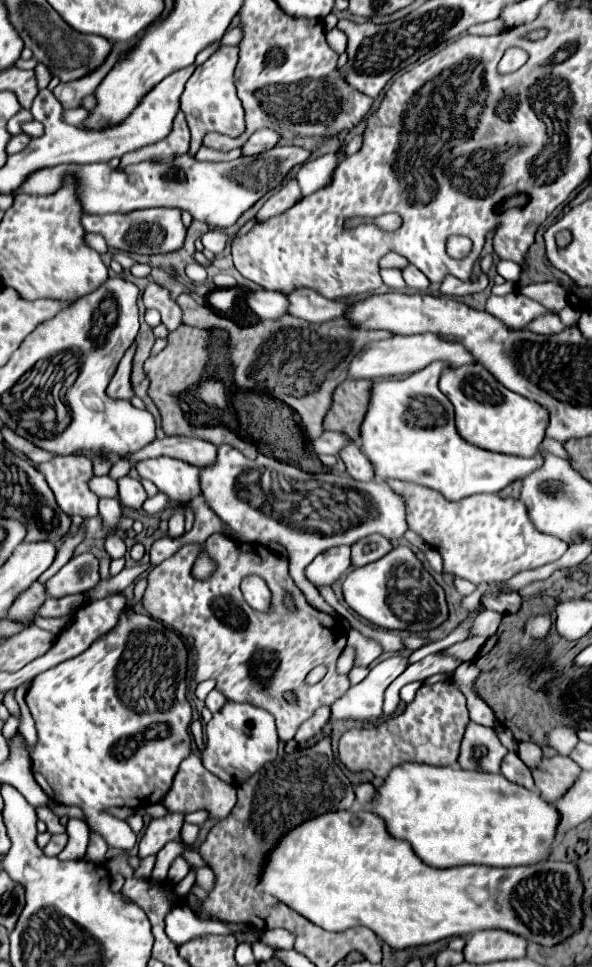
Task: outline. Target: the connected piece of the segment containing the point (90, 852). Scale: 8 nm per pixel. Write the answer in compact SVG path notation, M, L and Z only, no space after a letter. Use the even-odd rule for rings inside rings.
M90 834L90 840L88 844L88 850L86 850L86 858L92 860L92 862L98 862L98 864L104 864L106 862L106 842L96 836L96 834Z

